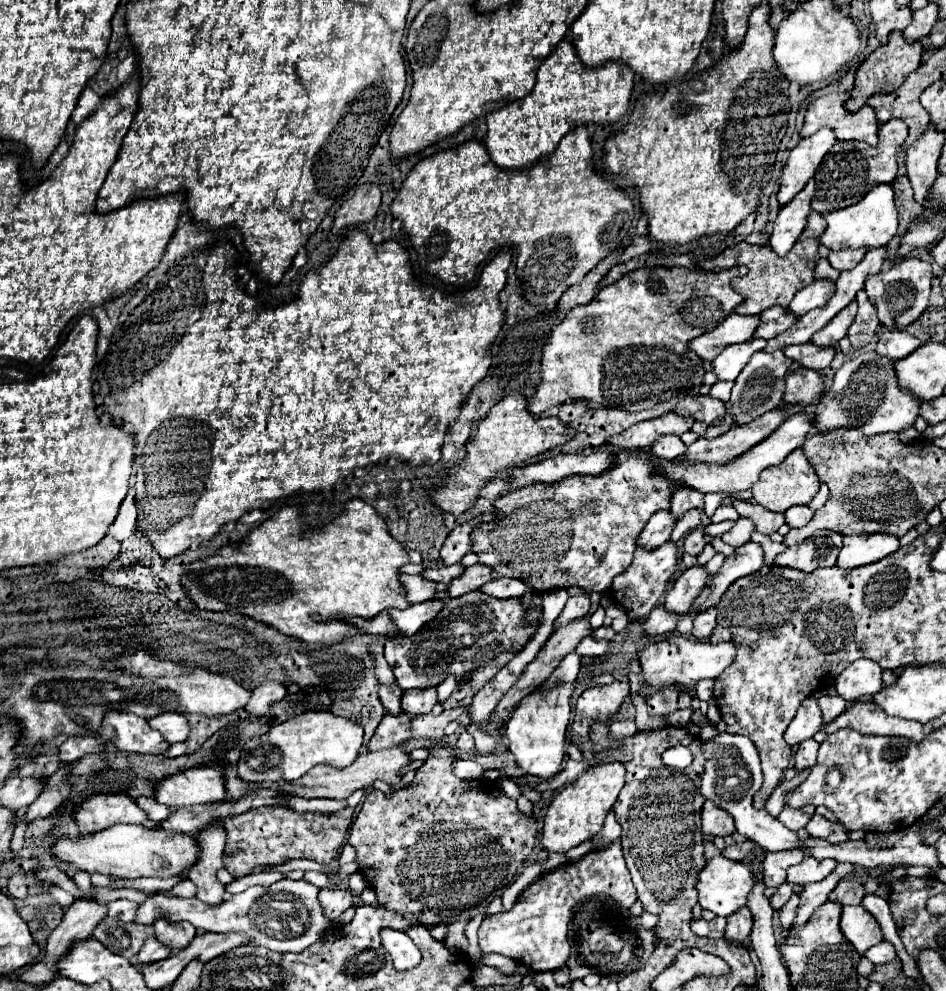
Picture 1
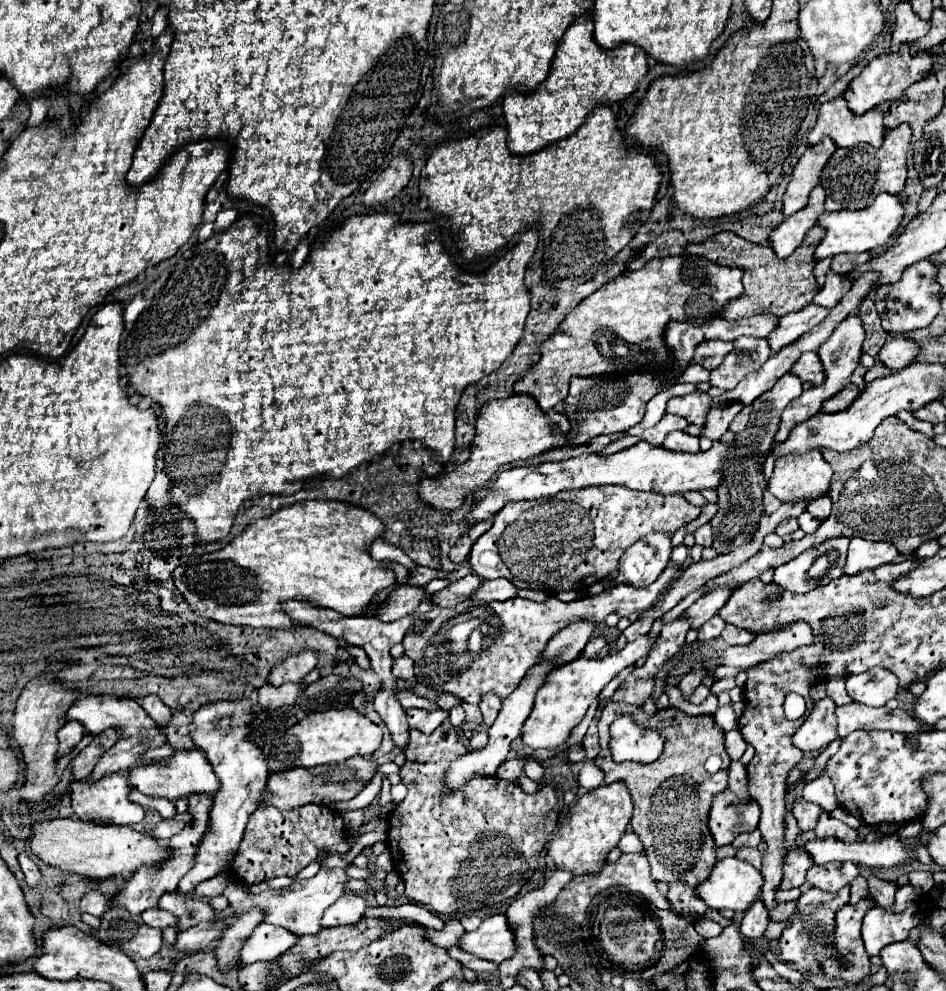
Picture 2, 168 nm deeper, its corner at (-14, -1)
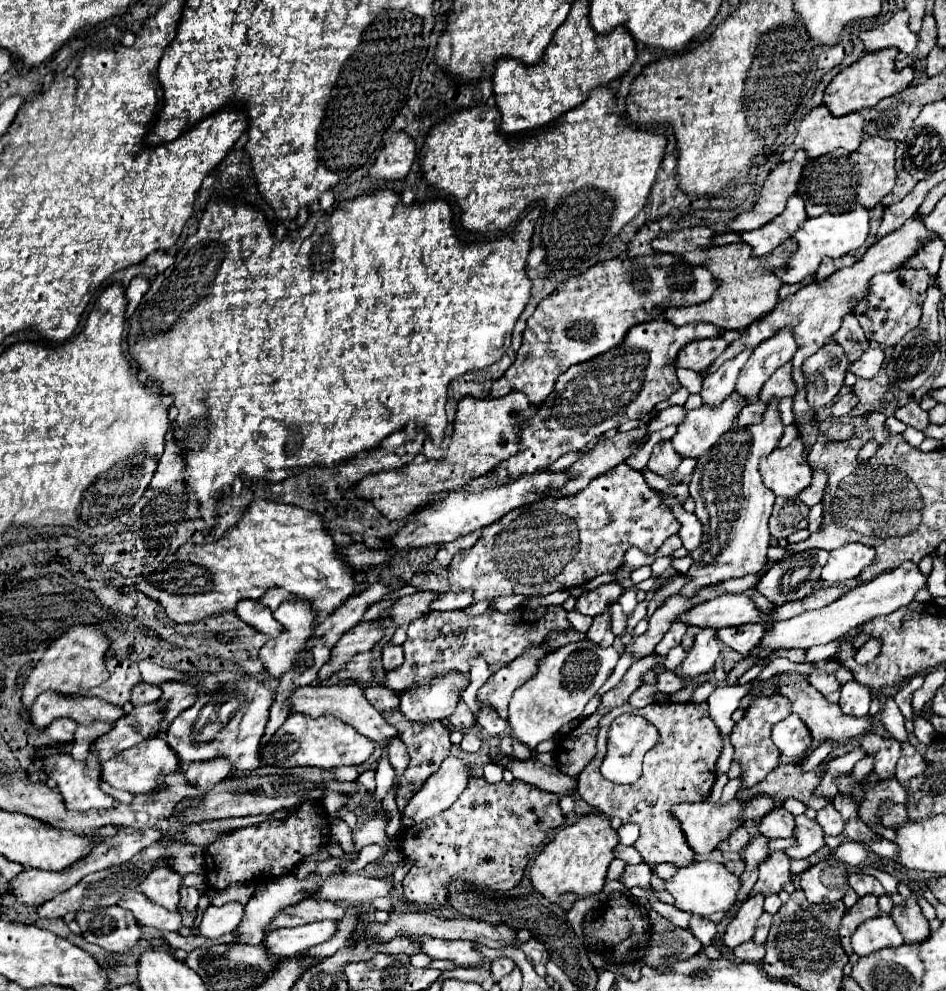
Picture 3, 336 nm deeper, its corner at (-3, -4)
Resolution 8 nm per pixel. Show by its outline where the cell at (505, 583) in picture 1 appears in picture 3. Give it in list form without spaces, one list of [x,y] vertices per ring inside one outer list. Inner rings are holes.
[[[445,592],[431,604],[433,610],[463,610],[473,604],[473,592]]]

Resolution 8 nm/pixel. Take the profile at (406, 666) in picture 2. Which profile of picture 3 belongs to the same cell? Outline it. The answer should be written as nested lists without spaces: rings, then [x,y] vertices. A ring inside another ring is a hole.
[[[385,644],[383,646],[383,670],[391,672],[393,668],[403,664],[403,650],[401,646],[393,646],[393,644]]]

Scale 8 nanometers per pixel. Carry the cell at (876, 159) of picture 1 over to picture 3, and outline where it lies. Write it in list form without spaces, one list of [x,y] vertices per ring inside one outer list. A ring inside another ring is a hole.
[[[869,136],[861,142],[861,148],[849,154],[827,154],[807,160],[803,176],[799,180],[797,194],[805,200],[805,210],[809,216],[819,216],[825,212],[841,214],[849,212],[855,204],[873,208],[881,198],[885,198],[895,186],[895,142]]]

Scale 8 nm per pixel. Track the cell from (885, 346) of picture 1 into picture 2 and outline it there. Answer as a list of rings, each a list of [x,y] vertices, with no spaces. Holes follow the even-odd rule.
[[[892,337],[890,343],[886,341],[886,345],[880,349],[878,353],[878,361],[882,365],[886,365],[888,369],[902,369],[908,367],[912,363],[912,359],[918,355],[920,347],[910,341],[910,339],[902,339],[902,337]]]

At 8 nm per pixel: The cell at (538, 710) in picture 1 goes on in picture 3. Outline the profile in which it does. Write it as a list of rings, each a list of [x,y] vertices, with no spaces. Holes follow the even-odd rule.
[[[589,640],[571,642],[559,650],[549,652],[541,660],[539,672],[527,684],[517,688],[509,700],[507,722],[513,738],[531,750],[535,750],[539,742],[551,740],[565,724],[581,716],[585,704],[611,676],[617,660],[619,654],[615,648],[599,648]]]

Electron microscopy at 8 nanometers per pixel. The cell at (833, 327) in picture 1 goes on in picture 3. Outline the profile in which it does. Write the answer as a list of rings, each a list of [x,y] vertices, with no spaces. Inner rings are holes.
[[[835,340],[827,342],[819,352],[803,362],[807,402],[813,414],[817,414],[821,406],[829,406],[835,400],[843,386],[847,364],[845,352],[839,344],[835,344]]]

